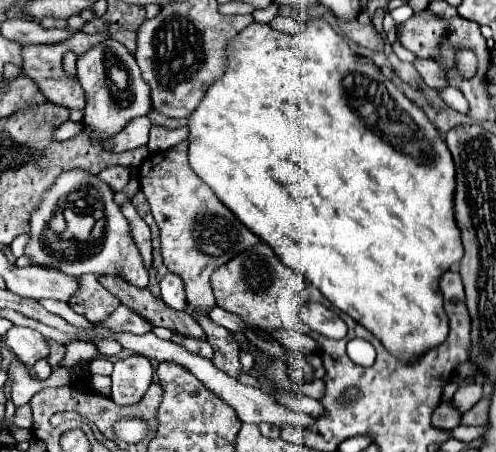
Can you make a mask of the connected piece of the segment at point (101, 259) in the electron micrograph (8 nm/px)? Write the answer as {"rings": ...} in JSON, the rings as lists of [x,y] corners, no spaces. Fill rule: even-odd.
{"rings":[[[73,170],[73,172],[65,172],[57,178],[57,182],[53,184],[53,188],[49,192],[45,192],[39,208],[33,212],[31,216],[31,242],[27,244],[25,248],[25,254],[33,260],[35,266],[57,266],[59,270],[63,270],[65,274],[69,276],[81,276],[81,274],[119,274],[123,276],[127,282],[139,286],[139,288],[145,288],[147,282],[149,282],[149,272],[145,270],[143,262],[141,262],[141,254],[139,250],[135,248],[133,240],[131,240],[131,234],[129,234],[129,224],[125,220],[125,216],[121,214],[119,206],[113,202],[113,196],[111,196],[111,190],[107,184],[103,184],[101,180],[97,180],[97,176],[91,176],[83,170]],[[87,186],[93,186],[97,188],[99,196],[101,196],[101,202],[105,206],[105,228],[103,228],[103,238],[101,240],[87,240],[87,242],[79,242],[75,238],[67,240],[67,238],[61,238],[59,234],[55,234],[51,228],[49,228],[49,222],[53,218],[53,214],[57,210],[63,208],[63,204],[67,204],[67,198],[69,194],[77,192],[77,190],[87,190]]]}

